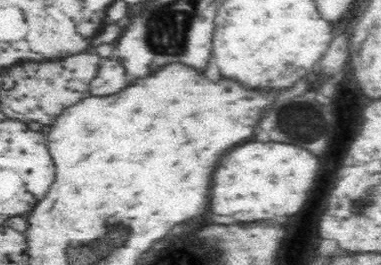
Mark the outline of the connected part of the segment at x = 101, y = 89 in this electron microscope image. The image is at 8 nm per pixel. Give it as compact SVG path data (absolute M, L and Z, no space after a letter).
M102 61L99 67L97 76L92 79L88 90L90 90L90 97L97 99L106 99L110 95L120 93L126 87L126 71L118 61Z

